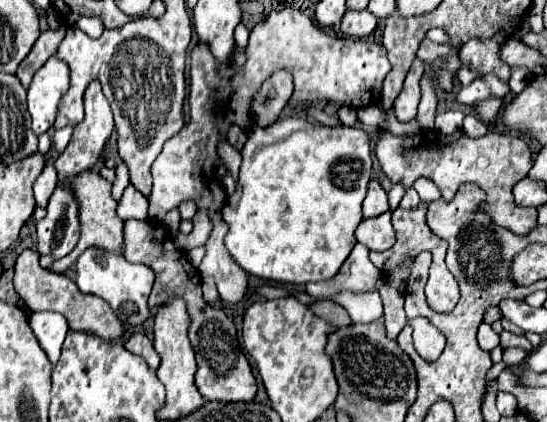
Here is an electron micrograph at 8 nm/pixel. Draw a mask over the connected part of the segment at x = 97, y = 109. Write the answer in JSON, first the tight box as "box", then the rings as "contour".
{"box":[55,80,113,180],"contour":[[[95,80],[95,82],[89,84],[89,88],[85,92],[85,118],[83,118],[83,122],[79,122],[75,126],[73,138],[71,138],[69,146],[55,160],[55,166],[57,166],[57,172],[59,172],[59,180],[61,178],[71,178],[75,174],[81,174],[83,170],[93,168],[99,162],[101,152],[103,152],[103,148],[105,148],[111,132],[113,132],[113,114],[111,114],[109,102],[105,100],[105,96],[101,92],[101,84]]]}

